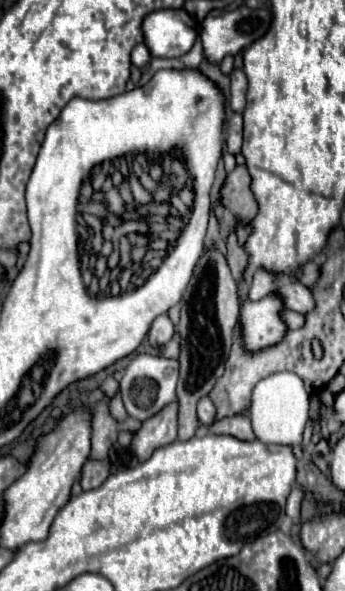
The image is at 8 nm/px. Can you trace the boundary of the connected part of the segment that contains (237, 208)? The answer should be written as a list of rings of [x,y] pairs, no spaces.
[[[236,166],[226,176],[220,188],[220,202],[234,214],[238,228],[240,224],[248,222],[248,218],[254,218],[254,214],[258,212],[258,204],[250,192],[250,174],[246,166]]]

